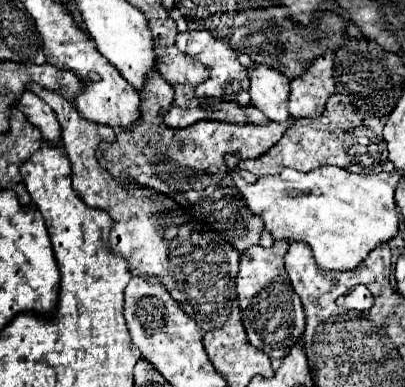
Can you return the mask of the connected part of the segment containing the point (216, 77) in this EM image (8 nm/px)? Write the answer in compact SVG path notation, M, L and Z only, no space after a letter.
M184 31L184 33L178 33L176 37L176 47L190 55L192 59L198 59L202 61L202 65L210 71L210 79L200 83L200 87L196 87L196 97L212 97L212 99L232 99L232 103L248 103L250 101L250 95L248 95L248 77L246 77L246 69L238 63L236 59L236 51L222 43L220 39L212 37L208 31Z

